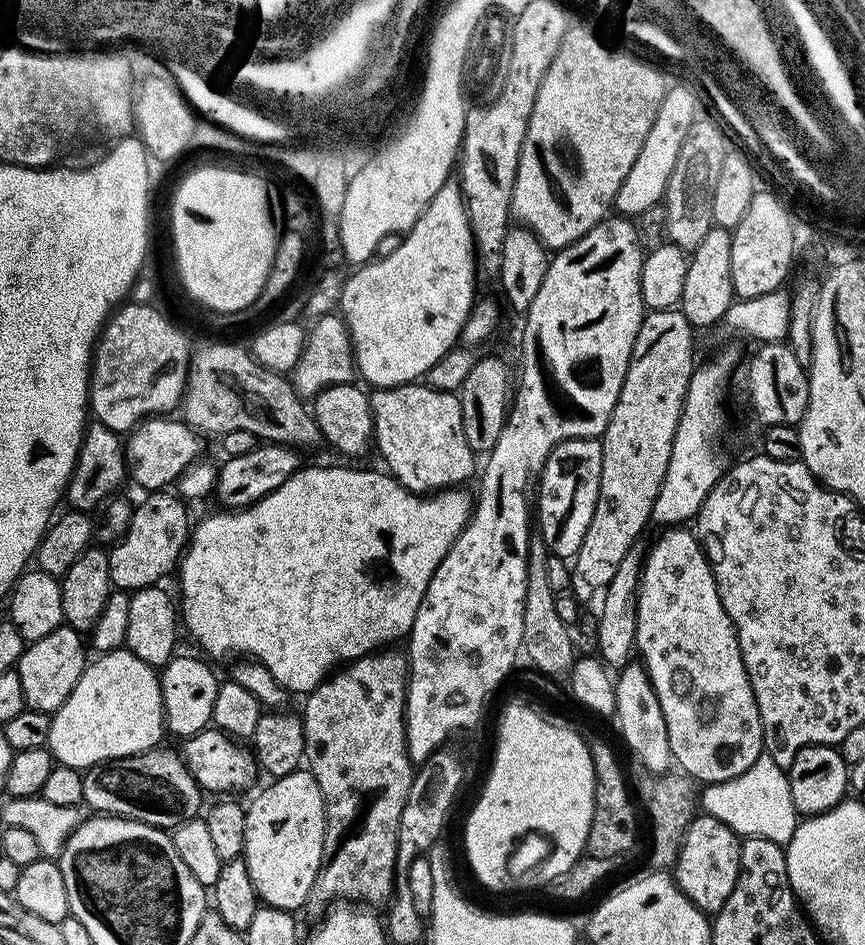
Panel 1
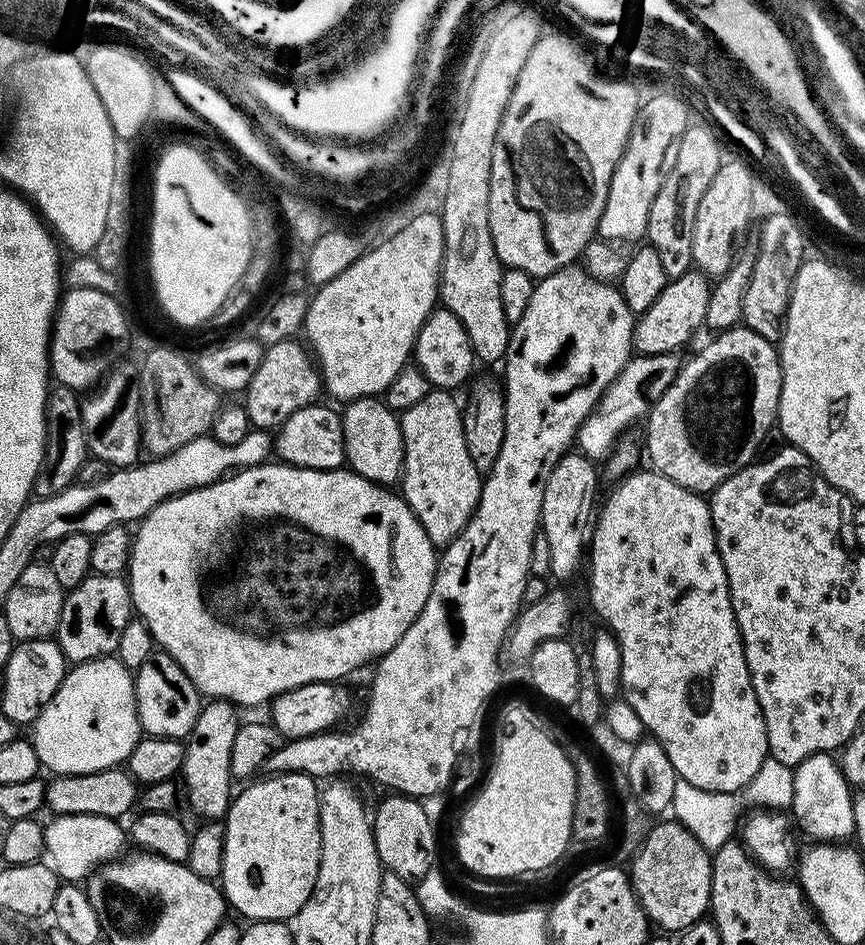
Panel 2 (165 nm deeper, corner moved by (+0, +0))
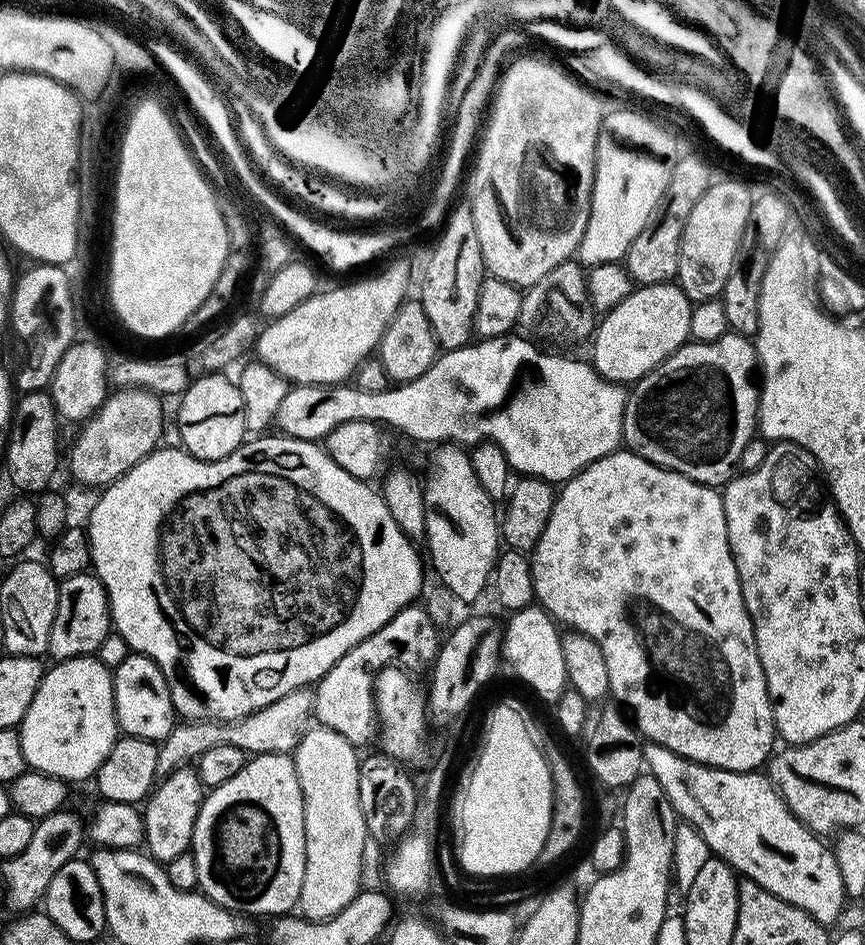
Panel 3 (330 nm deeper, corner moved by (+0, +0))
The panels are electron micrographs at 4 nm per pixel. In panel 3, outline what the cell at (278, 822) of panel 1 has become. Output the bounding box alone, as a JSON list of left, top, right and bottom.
[190,752,306,918]

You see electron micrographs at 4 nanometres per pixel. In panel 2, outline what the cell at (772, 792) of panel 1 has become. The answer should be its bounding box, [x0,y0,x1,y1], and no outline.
[670,759,794,853]

